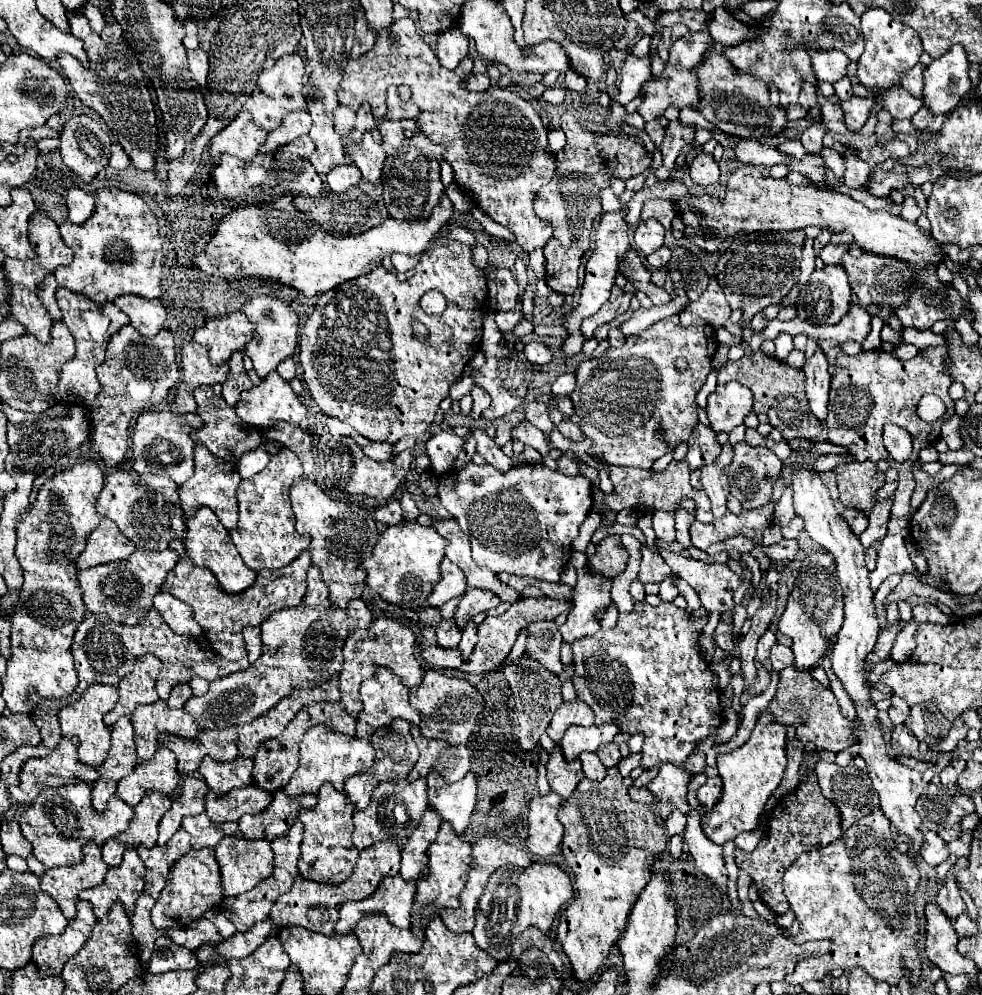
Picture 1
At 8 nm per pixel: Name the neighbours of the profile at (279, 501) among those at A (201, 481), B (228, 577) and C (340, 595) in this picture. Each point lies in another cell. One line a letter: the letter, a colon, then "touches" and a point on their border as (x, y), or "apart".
A: touches (237, 507)
B: touches (239, 554)
C: touches (291, 503)

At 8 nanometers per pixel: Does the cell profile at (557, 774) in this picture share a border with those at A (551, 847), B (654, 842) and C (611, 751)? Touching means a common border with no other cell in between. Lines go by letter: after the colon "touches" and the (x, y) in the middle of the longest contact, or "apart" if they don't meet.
A: touches (557, 795)
B: touches (575, 789)
C: apart

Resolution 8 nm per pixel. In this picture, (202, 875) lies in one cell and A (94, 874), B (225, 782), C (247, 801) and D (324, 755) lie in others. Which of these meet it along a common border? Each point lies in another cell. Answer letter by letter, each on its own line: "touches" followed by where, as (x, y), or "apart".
A: apart
B: apart
C: apart
D: apart

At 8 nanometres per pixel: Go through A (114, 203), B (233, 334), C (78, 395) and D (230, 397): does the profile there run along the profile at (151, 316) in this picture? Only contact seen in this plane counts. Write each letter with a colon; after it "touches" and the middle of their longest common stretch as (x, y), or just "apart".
A: touches (136, 295)
B: apart
C: touches (122, 311)
D: apart

